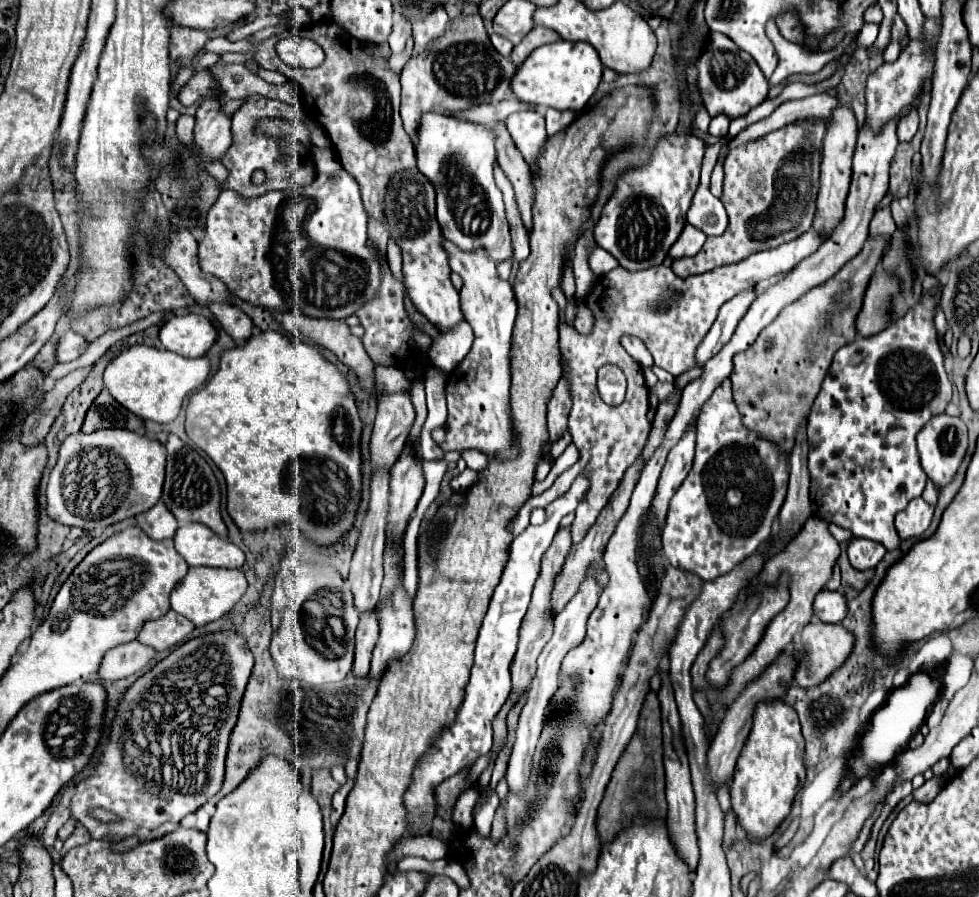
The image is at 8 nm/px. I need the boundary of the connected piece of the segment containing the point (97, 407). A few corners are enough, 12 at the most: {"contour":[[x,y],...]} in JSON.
{"contour":[[108,391],[88,409],[82,431],[112,427],[144,433],[144,419]]}

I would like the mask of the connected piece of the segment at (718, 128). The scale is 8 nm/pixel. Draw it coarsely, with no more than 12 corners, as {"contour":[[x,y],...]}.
{"contour":[[716,115],[710,121],[710,135],[728,133],[730,117]]}

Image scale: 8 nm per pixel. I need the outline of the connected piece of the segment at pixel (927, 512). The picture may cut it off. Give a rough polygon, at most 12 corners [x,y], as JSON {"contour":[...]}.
{"contour":[[922,497],[912,499],[896,515],[900,539],[922,535],[934,507]]}

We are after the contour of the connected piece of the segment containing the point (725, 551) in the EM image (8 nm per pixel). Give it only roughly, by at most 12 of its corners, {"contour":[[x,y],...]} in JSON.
{"contour":[[730,379],[696,421],[662,553],[708,581],[770,537],[788,455]]}

